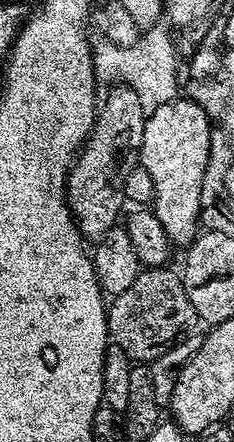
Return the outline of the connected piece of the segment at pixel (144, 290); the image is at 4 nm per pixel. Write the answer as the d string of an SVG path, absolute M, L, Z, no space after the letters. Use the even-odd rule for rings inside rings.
M165 266L142 269L135 284L127 292L116 295L108 303L109 337L112 345L118 346L130 360L148 364L163 356L167 348L180 342L198 325L199 319L191 300L187 300L180 273ZM193 326L193 327L192 327Z

